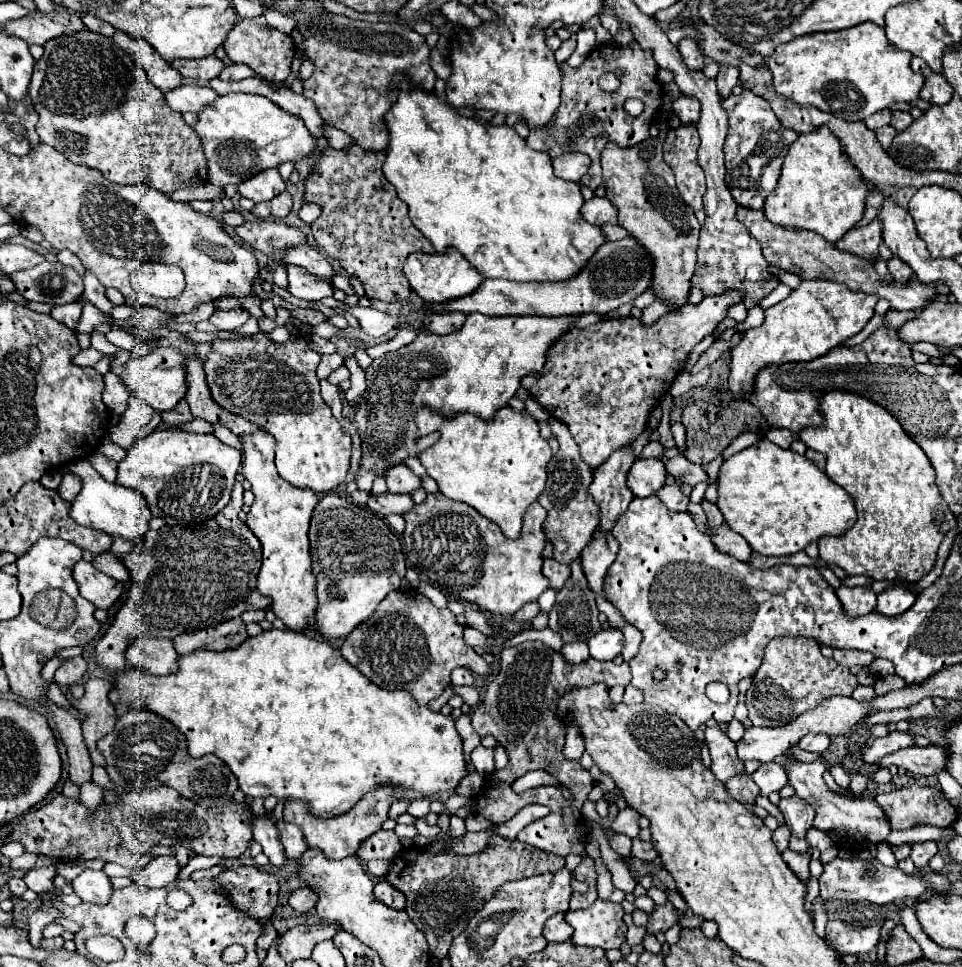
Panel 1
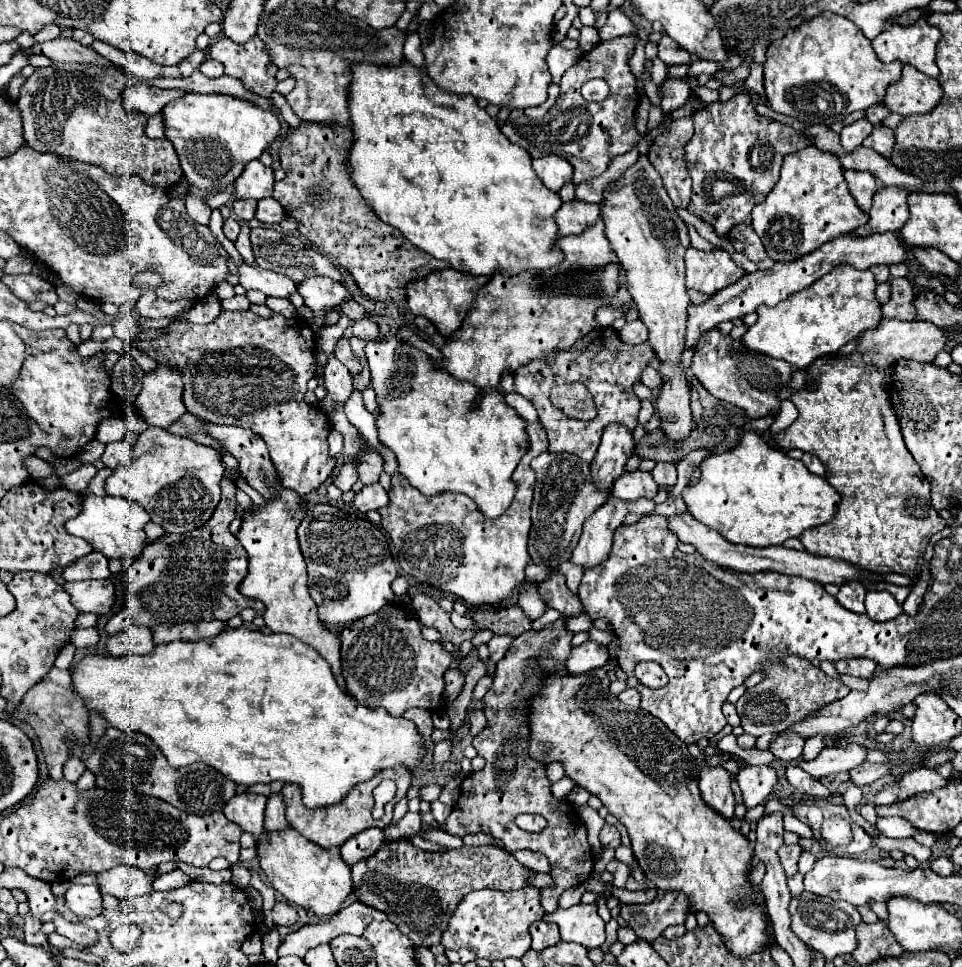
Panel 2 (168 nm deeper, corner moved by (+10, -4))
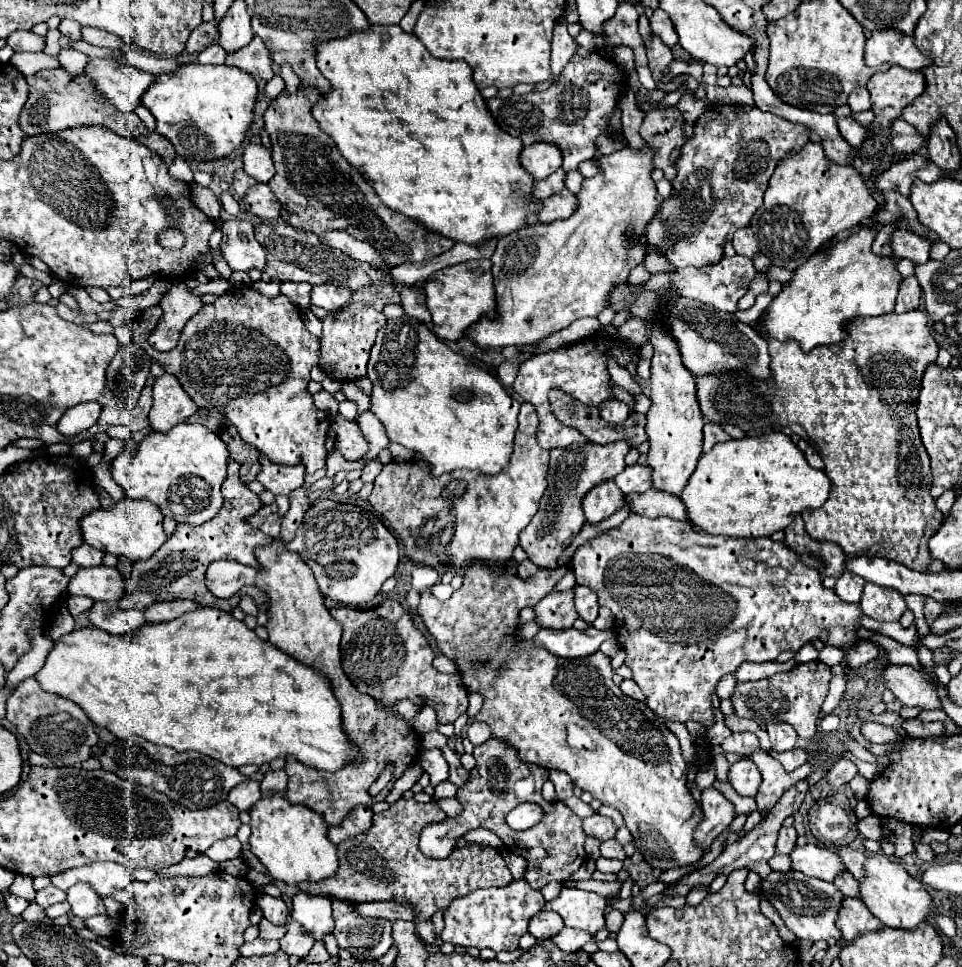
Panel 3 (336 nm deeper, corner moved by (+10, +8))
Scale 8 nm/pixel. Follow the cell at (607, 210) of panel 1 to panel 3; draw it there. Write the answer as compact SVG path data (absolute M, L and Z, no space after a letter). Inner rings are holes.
M562 190L544 200L544 208L540 212L540 222L554 222L568 218L578 208L578 198L570 190Z

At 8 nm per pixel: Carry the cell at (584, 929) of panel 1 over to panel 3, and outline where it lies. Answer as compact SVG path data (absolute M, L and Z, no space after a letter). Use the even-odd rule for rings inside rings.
M564 888L562 894L552 902L546 902L544 908L558 912L568 928L586 930L594 936L604 926L606 898L598 896L596 892Z

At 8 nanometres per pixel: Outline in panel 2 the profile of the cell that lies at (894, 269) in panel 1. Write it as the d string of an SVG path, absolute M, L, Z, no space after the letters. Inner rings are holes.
M890 278L892 282L892 296L882 306L884 318L898 318L898 320L914 320L916 308L912 306L916 298L916 290L908 278Z

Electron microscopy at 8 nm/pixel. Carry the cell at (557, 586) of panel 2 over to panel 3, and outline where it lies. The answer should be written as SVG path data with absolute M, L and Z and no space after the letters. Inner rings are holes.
M576 584L574 586L574 606L576 606L576 612L580 614L582 620L586 620L588 624L592 624L598 616L598 600L596 600L596 594L586 588L586 586L580 586Z

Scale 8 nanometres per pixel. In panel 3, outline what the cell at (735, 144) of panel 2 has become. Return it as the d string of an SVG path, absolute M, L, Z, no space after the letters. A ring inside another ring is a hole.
M716 104L708 108L696 122L694 134L688 142L680 148L680 156L676 160L678 176L672 182L674 194L660 204L658 214L652 218L646 230L646 238L650 240L648 246L658 246L662 254L676 266L696 266L702 268L706 264L716 264L722 258L724 244L732 240L736 228L748 226L752 214L762 206L762 196L768 188L768 180L774 174L776 162L788 156L792 150L800 150L810 140L806 128L800 124L782 120L772 112L762 112L756 106L744 104Z

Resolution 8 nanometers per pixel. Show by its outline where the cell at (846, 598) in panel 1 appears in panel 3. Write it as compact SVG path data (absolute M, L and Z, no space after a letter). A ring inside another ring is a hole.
M844 570L842 572L842 576L838 578L838 582L836 582L836 588L834 588L834 592L838 594L838 598L840 600L844 600L844 602L858 602L860 600L860 596L862 596L862 590L864 590L864 580L862 578L858 578L856 574L852 574L852 572L848 572L848 570Z

